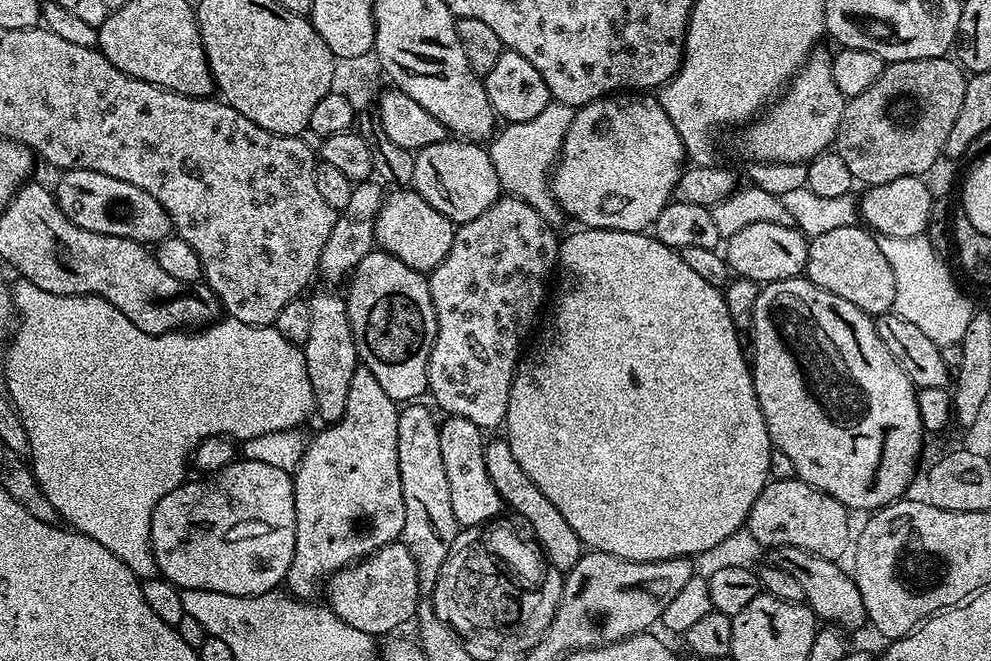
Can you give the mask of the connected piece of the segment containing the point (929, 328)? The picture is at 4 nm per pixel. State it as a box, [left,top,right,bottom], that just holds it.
[875,233,974,345]

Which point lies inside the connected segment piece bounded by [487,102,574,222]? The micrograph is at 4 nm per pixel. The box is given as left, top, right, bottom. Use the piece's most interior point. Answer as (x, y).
(524, 154)

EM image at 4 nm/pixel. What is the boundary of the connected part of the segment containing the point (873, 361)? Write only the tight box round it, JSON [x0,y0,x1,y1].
[750,275,926,514]

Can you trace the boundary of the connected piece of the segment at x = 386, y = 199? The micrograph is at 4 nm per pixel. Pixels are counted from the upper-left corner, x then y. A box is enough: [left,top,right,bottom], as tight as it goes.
[376,190,456,274]

